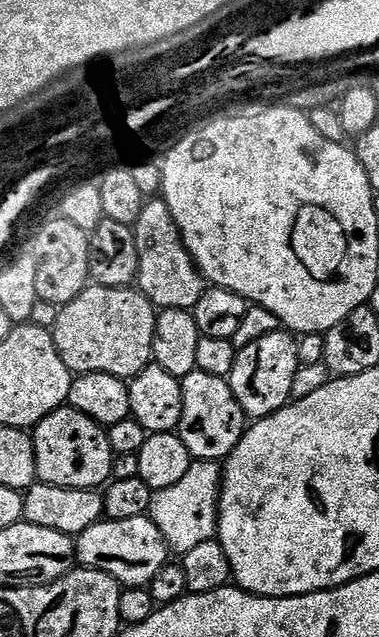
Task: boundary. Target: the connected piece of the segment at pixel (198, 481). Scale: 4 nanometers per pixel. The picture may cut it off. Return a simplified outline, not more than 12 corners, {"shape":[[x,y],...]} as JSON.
{"shape":[[220,462],[153,493],[147,517],[173,555],[217,537]]}

